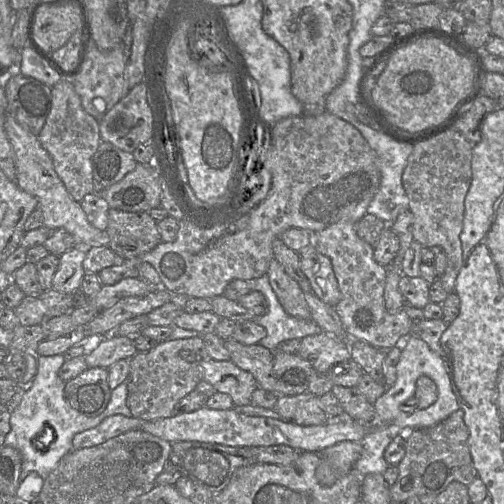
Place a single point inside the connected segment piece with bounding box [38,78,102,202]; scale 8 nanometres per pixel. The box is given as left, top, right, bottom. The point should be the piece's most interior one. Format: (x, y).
(71, 136)

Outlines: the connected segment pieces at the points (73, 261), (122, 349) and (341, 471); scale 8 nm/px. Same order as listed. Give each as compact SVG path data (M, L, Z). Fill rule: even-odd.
M76 246L59 258L60 264L53 277L52 289L65 294L74 294L80 289L84 276L83 262L86 258L86 249Z
M112 333L106 336L99 345L85 357L88 368L106 368L120 360L130 360L138 353L134 337Z
M342 441L315 453L321 454L321 463L315 472L316 478L321 485L329 487L354 468L355 463L361 456L362 445L360 441Z

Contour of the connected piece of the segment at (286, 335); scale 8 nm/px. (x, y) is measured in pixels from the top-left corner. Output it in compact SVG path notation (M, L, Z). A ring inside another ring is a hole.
M267 274L249 280L248 283L250 291L255 290L263 293L268 301L266 313L255 319L266 330L266 336L259 344L275 352L278 345L283 341L302 339L321 331L312 319L304 320L286 313L270 284Z

